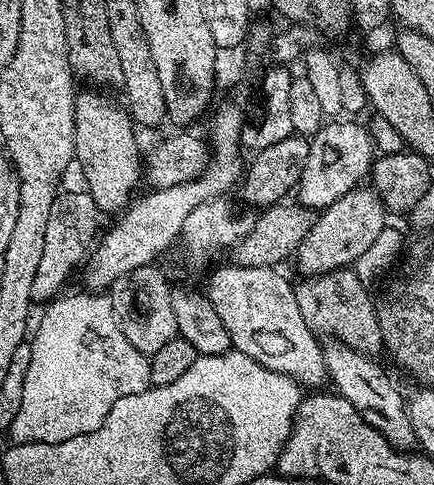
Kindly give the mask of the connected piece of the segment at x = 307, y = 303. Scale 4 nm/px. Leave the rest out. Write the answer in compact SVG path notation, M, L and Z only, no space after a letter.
M353 267L337 268L319 276L306 276L294 284L296 306L300 306L304 322L315 333L323 337L326 335L326 338L333 337L344 346L352 346L352 350L366 356L374 356L378 351L383 351L384 345L376 300L373 295L370 297L365 287L369 288Z

